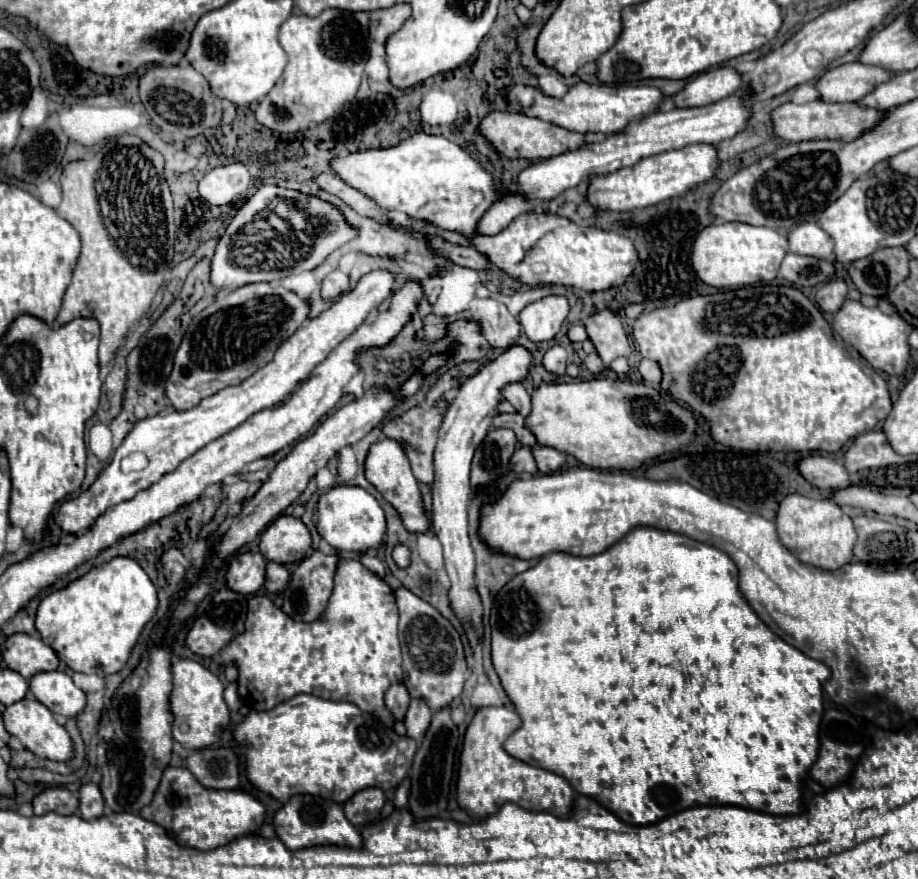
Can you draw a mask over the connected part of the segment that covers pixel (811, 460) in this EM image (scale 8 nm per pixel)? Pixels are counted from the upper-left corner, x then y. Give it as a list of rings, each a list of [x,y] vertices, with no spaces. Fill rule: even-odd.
[[[809,455],[799,461],[801,475],[819,489],[847,489],[851,487],[849,473],[843,463],[837,463],[829,457]]]

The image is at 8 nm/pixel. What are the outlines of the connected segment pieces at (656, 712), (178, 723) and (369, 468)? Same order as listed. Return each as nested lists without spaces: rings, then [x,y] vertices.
[[[635,527],[623,539],[619,539],[615,545],[611,545],[607,551],[603,551],[599,555],[575,557],[575,555],[569,555],[569,553],[549,553],[535,567],[527,569],[525,573],[515,575],[499,591],[499,595],[493,601],[493,609],[491,609],[491,639],[493,639],[491,641],[491,649],[493,649],[491,655],[493,655],[495,671],[501,679],[501,685],[505,689],[505,693],[513,701],[513,705],[515,705],[521,721],[523,721],[523,725],[513,735],[509,735],[509,739],[505,741],[505,751],[509,755],[513,755],[515,759],[521,759],[521,761],[525,761],[533,767],[541,767],[541,769],[547,769],[551,773],[557,773],[557,775],[565,777],[577,793],[595,797],[605,809],[615,813],[623,823],[627,823],[627,825],[649,825],[649,823],[657,823],[657,821],[661,821],[669,815],[681,813],[689,807],[699,807],[699,805],[709,805],[709,803],[711,805],[739,805],[739,807],[745,807],[745,809],[755,809],[755,811],[771,813],[771,815],[799,813],[799,805],[803,805],[803,799],[801,799],[803,783],[801,781],[807,777],[807,773],[809,773],[811,765],[817,761],[817,753],[819,753],[819,723],[821,723],[821,717],[823,717],[823,681],[829,679],[829,669],[821,661],[815,661],[815,659],[803,655],[793,645],[787,645],[781,637],[777,637],[757,617],[757,613],[749,607],[749,603],[745,601],[745,597],[737,589],[737,567],[735,567],[735,563],[721,549],[715,549],[711,545],[705,545],[701,541],[695,541],[691,537],[677,535],[677,533],[671,533],[671,531],[659,531],[659,529],[651,529],[651,527]]]
[[[181,659],[173,663],[173,693],[171,709],[175,713],[173,739],[187,749],[203,749],[215,743],[221,731],[229,725],[229,707],[223,699],[223,683],[217,675],[205,669],[201,663],[191,659]]]
[[[383,439],[371,445],[369,455],[365,459],[365,475],[367,479],[375,485],[375,489],[383,495],[385,501],[389,501],[395,511],[401,515],[403,525],[411,533],[427,533],[431,529],[431,521],[427,519],[425,507],[423,507],[423,497],[421,497],[421,487],[415,481],[407,455],[403,451],[403,445],[393,439]]]

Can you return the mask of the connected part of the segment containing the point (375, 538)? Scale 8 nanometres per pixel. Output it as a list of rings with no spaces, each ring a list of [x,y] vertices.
[[[337,485],[329,491],[325,491],[321,497],[319,497],[319,503],[317,503],[317,531],[319,535],[329,543],[333,545],[339,553],[365,553],[367,549],[377,549],[383,541],[383,535],[385,535],[385,513],[381,509],[381,505],[377,503],[377,499],[367,493],[365,489],[361,487],[349,487],[349,485]]]

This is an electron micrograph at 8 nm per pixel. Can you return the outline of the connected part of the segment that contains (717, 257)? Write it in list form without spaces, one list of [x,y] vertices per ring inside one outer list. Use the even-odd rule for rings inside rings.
[[[713,223],[695,239],[691,263],[697,277],[718,289],[738,289],[759,281],[773,281],[787,253],[787,237],[771,227],[747,223]]]

